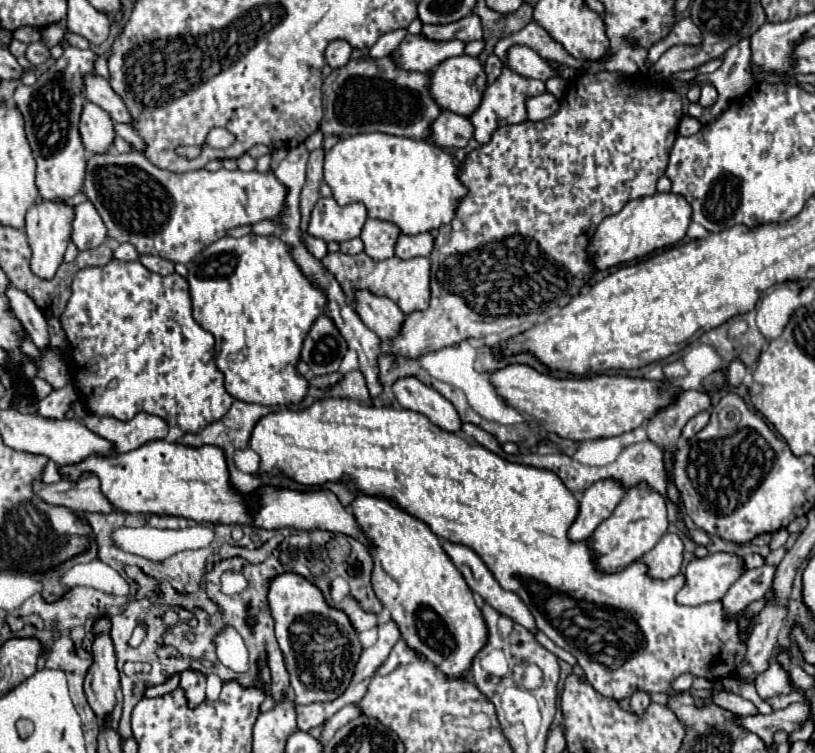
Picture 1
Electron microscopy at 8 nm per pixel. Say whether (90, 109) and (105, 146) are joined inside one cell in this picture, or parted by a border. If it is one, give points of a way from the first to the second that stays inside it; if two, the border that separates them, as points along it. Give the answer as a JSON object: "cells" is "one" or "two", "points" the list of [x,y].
{"cells":"one","points":[[101,125]]}

